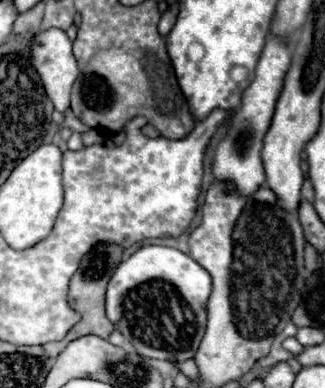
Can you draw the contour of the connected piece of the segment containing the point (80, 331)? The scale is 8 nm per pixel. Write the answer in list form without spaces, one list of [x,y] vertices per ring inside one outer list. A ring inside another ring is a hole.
[[[97,244],[81,258],[81,266],[75,272],[75,276],[71,280],[71,290],[69,290],[69,302],[73,304],[73,308],[77,308],[81,312],[81,322],[77,322],[63,340],[45,344],[45,350],[49,352],[49,356],[57,356],[71,340],[87,336],[87,334],[109,338],[109,334],[113,332],[113,324],[105,316],[105,288],[109,284],[109,278],[111,278],[113,270],[121,264],[123,254],[125,254],[125,250],[117,244]]]

